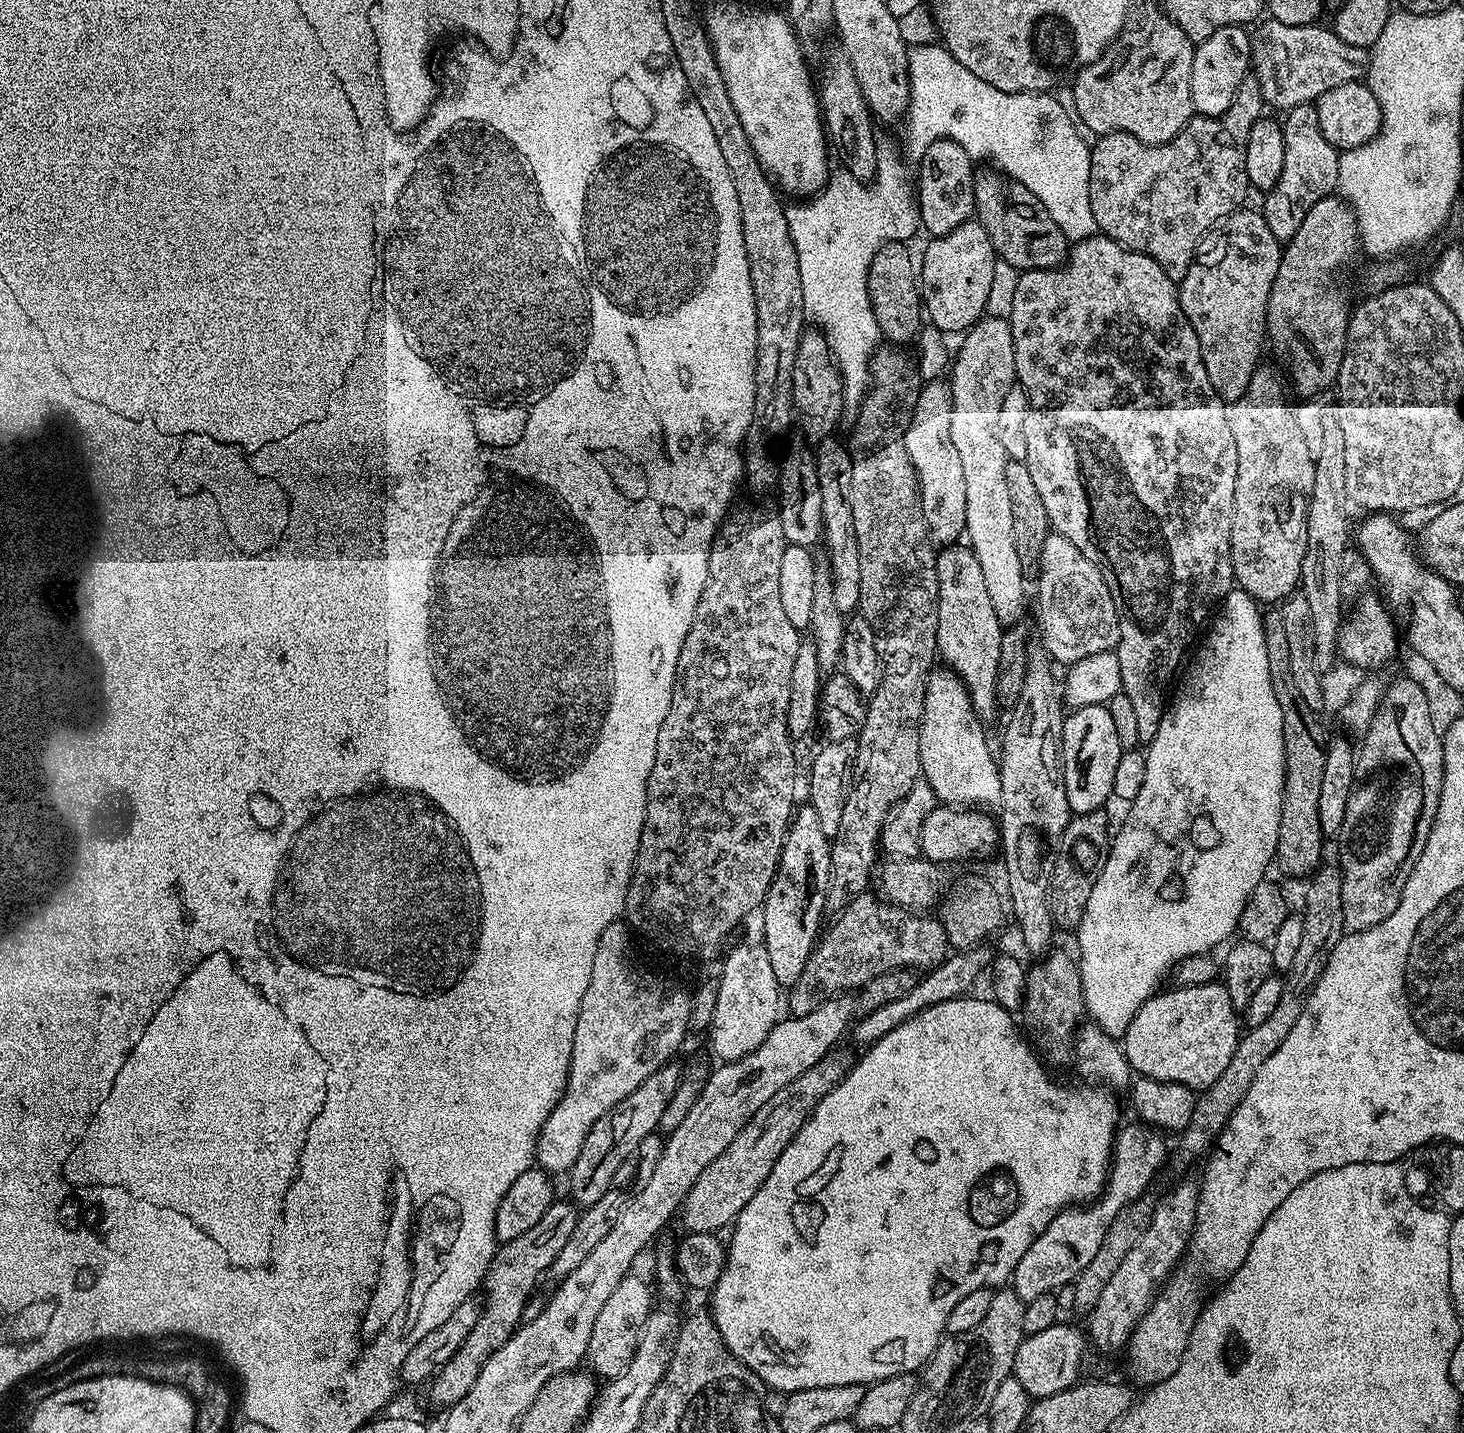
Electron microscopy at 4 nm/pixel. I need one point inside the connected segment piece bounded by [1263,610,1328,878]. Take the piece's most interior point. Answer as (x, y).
(1301, 839)

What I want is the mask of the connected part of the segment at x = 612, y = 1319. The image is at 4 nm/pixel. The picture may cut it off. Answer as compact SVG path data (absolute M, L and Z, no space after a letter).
M626 1275L622 1278L622 1282L618 1282L618 1286L614 1286L614 1294L610 1294L606 1306L602 1306L598 1319L594 1321L586 1360L587 1363L592 1363L591 1371L597 1377L619 1376L628 1367L629 1362L634 1358L636 1344L640 1341L640 1331L644 1328L646 1318L654 1310L652 1292L648 1289L647 1282L636 1275Z

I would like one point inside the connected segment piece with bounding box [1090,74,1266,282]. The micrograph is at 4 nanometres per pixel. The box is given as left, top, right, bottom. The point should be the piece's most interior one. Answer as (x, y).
(1158, 199)

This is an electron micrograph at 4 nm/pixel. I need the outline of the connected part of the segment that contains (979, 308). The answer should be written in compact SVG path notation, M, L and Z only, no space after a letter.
M979 219L967 220L948 236L927 241L924 261L918 264L920 295L923 311L930 324L945 334L963 334L985 315L990 286L993 283L997 254L990 242L990 234Z

